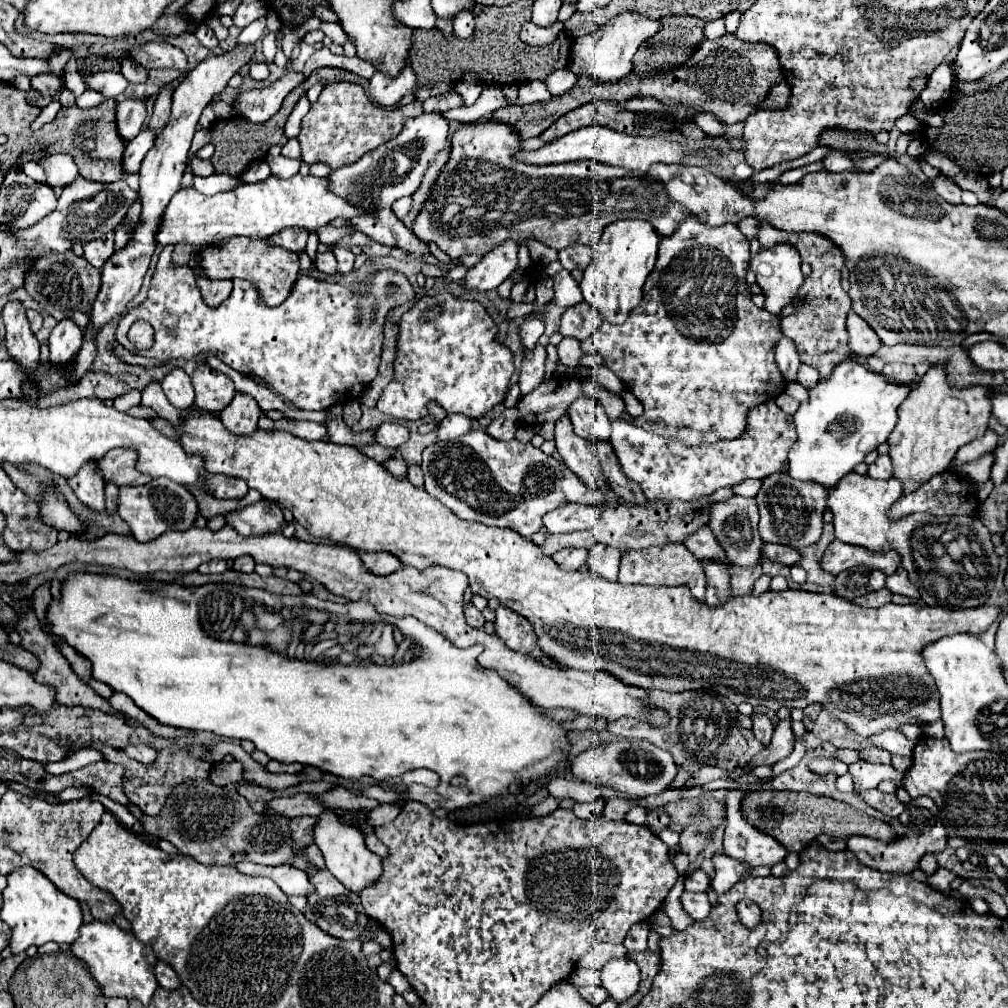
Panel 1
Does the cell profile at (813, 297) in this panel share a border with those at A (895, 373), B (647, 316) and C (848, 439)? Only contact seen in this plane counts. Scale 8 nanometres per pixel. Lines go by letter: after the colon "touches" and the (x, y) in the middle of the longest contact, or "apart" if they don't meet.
A: apart
B: touches (779, 326)
C: touches (835, 366)

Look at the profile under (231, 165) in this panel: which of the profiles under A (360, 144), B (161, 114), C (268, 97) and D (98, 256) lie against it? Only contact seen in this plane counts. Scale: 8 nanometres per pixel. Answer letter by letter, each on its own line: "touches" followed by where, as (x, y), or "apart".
A: touches (348, 82)
B: apart
C: touches (274, 113)
D: apart

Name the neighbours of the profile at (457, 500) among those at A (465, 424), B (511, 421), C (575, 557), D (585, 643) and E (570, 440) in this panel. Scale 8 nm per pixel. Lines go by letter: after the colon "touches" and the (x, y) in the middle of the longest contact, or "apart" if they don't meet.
A: touches (455, 438)
B: touches (497, 438)
C: apart
D: touches (471, 520)
E: touches (584, 482)

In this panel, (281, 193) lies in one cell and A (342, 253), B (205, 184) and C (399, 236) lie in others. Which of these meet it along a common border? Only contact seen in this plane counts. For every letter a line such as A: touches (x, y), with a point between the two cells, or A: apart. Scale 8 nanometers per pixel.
A: apart
B: touches (217, 192)
C: touches (343, 196)

